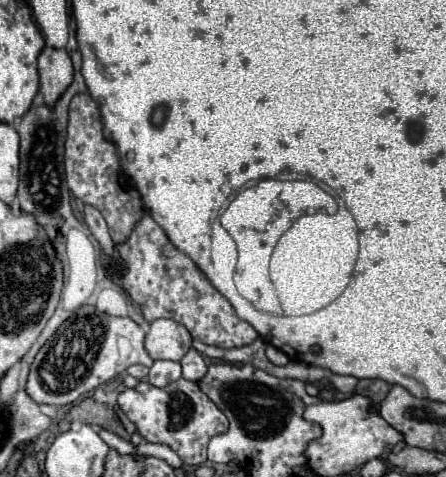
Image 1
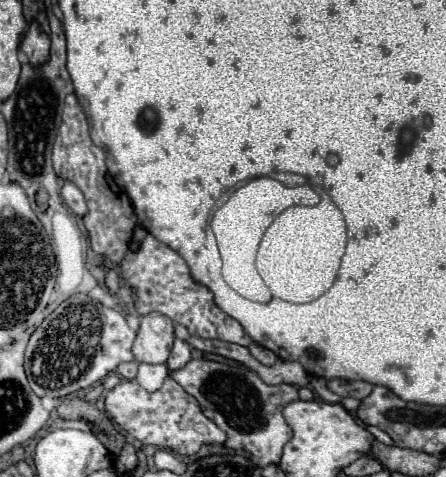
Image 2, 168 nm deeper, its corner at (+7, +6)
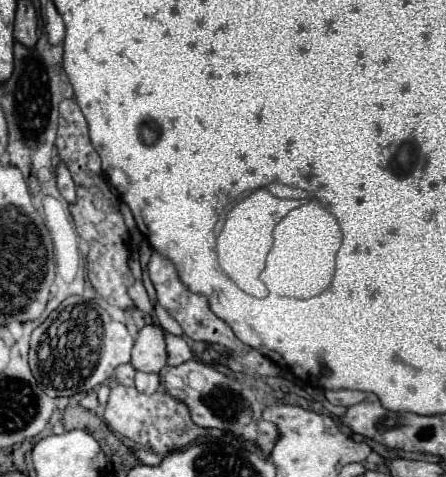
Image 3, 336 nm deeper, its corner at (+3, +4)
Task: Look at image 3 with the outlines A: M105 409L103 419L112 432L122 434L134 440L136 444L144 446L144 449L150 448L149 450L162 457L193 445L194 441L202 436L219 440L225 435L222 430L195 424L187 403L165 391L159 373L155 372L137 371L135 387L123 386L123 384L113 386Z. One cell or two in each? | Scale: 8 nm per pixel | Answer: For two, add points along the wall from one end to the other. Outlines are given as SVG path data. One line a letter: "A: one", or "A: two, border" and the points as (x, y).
A: two, border (135, 386), (139, 391), (148, 394), (161, 388)

